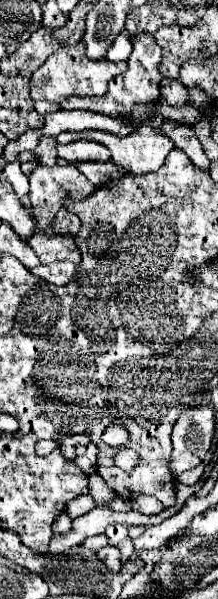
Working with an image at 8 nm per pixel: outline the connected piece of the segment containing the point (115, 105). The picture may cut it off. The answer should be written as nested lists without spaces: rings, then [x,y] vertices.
[[[142,34],[142,36],[136,36],[132,38],[132,46],[134,46],[134,52],[130,56],[130,62],[128,62],[128,70],[120,76],[114,78],[114,82],[110,82],[110,90],[108,94],[100,96],[100,98],[78,98],[78,96],[72,96],[72,98],[66,98],[60,106],[66,108],[66,110],[74,110],[74,108],[88,108],[88,110],[94,110],[94,112],[100,112],[100,114],[106,114],[106,116],[112,116],[112,118],[128,118],[132,106],[136,102],[156,102],[158,100],[158,80],[160,80],[160,74],[158,74],[158,62],[162,58],[162,50],[160,46],[156,44],[156,40],[152,38],[152,34]]]

